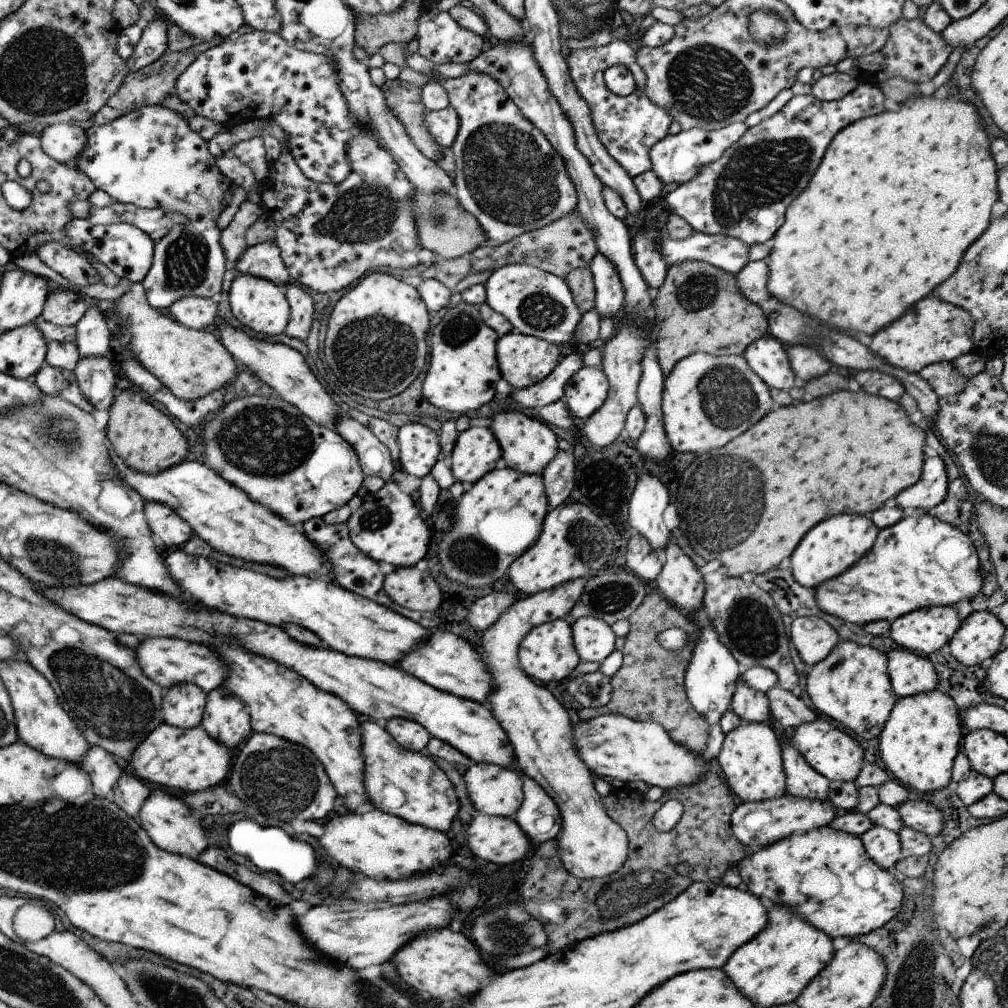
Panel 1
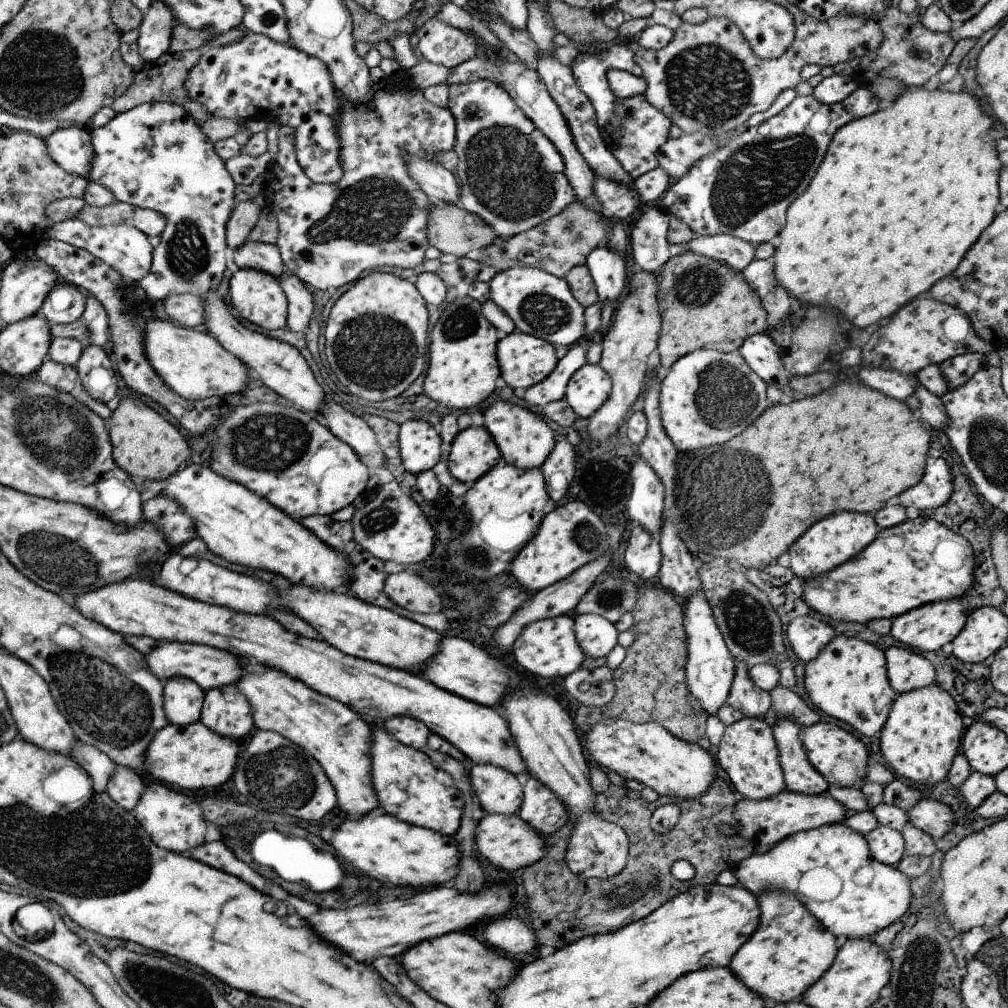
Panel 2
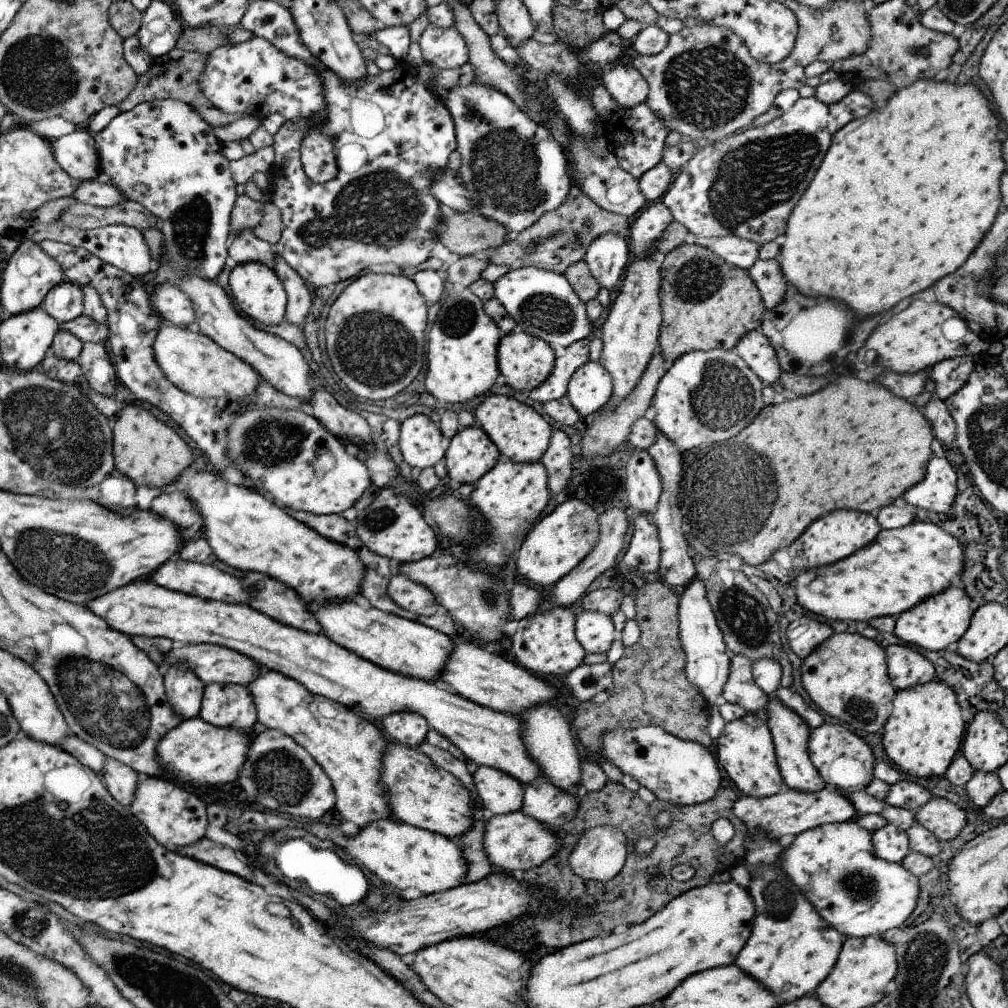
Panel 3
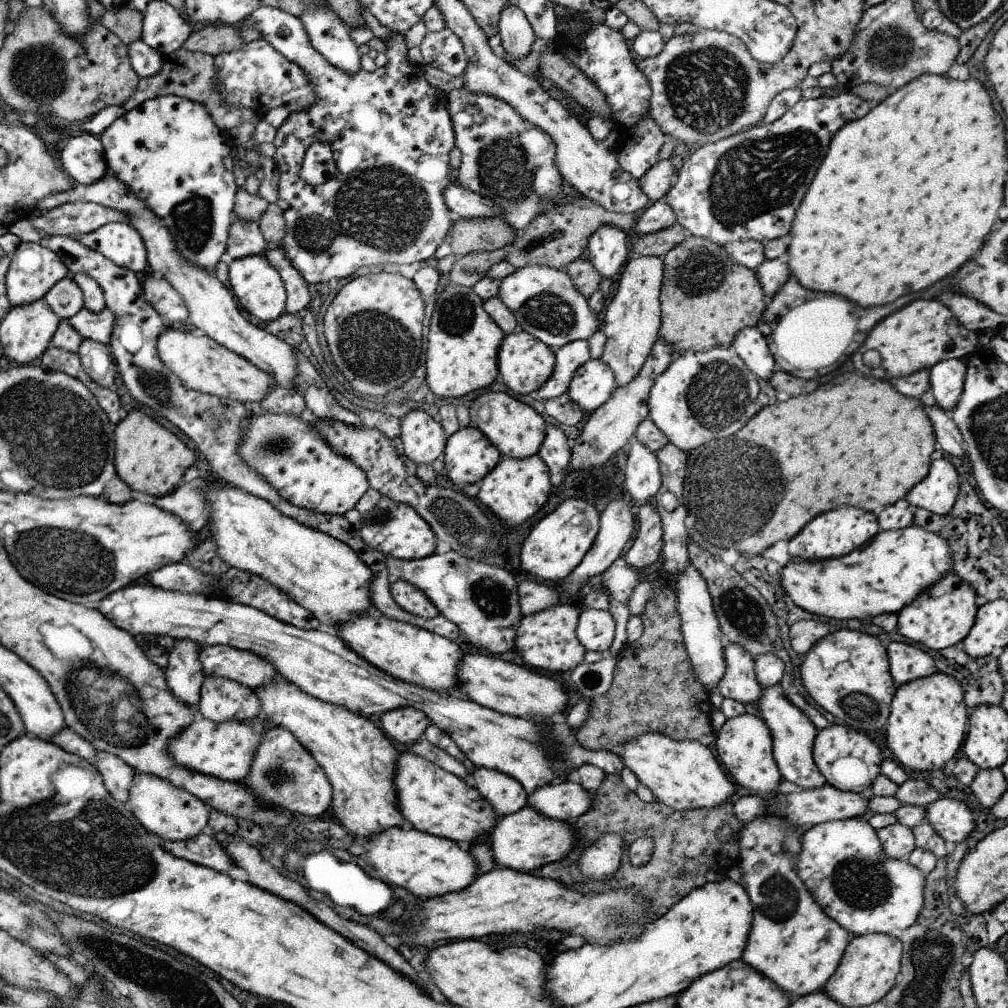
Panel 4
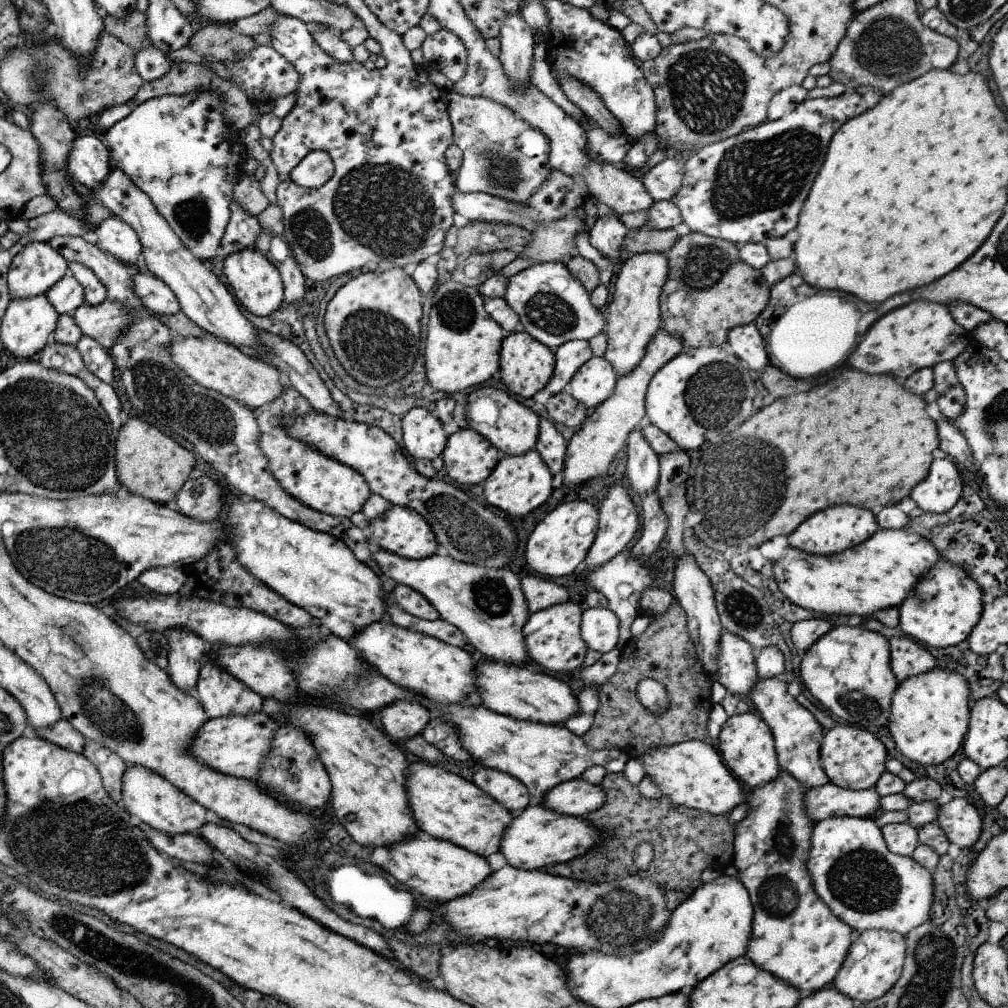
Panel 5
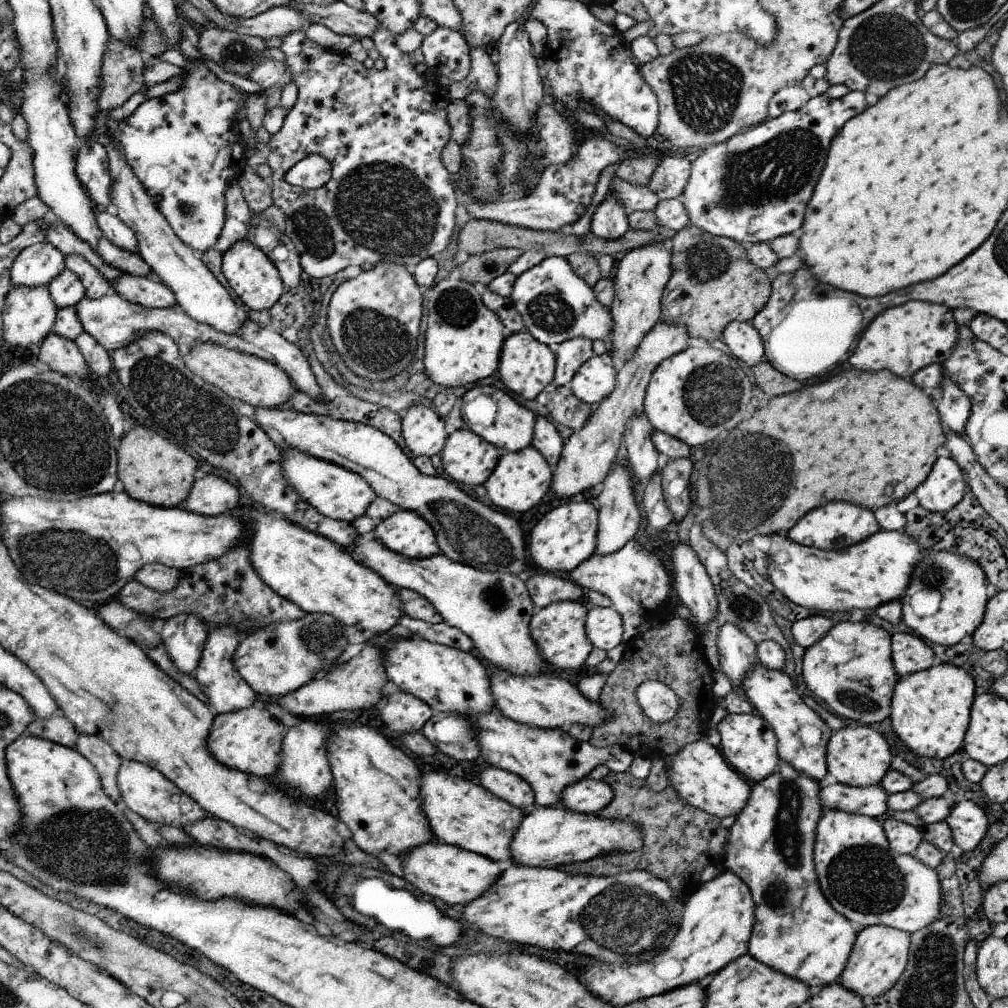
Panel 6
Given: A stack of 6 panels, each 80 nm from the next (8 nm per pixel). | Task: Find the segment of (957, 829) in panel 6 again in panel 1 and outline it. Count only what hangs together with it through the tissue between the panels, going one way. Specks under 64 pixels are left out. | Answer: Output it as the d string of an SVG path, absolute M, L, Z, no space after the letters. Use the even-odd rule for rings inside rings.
M906 801L898 808L905 826L923 832L935 839L944 828L943 812L928 801Z

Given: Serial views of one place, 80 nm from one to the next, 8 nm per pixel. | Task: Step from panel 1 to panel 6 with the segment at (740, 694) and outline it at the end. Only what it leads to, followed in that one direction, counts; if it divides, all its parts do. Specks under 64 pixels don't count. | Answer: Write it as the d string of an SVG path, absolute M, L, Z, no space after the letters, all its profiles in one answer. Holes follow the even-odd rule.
M724 623L717 634L717 647L721 670L726 673L735 690L740 690L742 679L756 662L757 644L738 626Z

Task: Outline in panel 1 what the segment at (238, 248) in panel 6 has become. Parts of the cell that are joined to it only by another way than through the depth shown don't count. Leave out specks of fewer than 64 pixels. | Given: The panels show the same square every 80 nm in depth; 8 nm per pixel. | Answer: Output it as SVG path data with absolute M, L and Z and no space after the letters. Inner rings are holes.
M240 273L233 281L229 290L229 303L232 314L241 322L242 327L253 335L268 338L284 333L289 324L287 296L270 279L260 278L251 274Z

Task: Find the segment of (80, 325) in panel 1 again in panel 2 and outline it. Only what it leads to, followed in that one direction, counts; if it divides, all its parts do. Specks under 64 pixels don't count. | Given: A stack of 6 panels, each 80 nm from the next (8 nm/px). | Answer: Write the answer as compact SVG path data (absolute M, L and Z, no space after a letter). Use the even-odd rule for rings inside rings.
M92 294L86 297L86 306L83 320L85 325L89 327L90 338L86 344L97 344L102 348L109 348L109 326L108 315L102 303Z

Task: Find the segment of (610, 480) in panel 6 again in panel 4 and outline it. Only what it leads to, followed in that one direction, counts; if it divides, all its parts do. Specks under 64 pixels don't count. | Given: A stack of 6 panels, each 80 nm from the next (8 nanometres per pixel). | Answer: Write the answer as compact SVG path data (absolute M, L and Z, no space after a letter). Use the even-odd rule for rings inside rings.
M620 497L613 498L606 508L599 513L599 531L594 539L594 544L584 555L582 562L567 576L566 583L562 584L563 600L578 592L590 576L601 575L626 550L626 544L636 530L636 522L634 522L636 516L632 514L631 507L632 504L627 497L626 500Z

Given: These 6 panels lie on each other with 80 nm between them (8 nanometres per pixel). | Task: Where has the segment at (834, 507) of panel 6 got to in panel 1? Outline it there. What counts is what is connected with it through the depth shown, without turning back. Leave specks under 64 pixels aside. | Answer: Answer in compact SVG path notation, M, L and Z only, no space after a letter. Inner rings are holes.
M840 514L820 522L805 534L792 551L790 562L794 578L802 586L814 590L821 582L837 577L843 570L858 562L872 548L879 531L869 515Z

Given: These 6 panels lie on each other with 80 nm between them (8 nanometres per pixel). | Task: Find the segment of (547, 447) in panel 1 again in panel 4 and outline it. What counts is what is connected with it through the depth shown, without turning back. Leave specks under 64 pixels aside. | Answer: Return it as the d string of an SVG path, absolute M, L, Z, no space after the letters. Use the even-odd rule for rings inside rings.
M484 392L480 394L469 406L470 422L469 426L482 431L482 434L499 450L502 457L513 459L525 459L533 454L537 454L542 441L544 440L546 422L542 415L538 414L532 407L516 400L506 392Z

